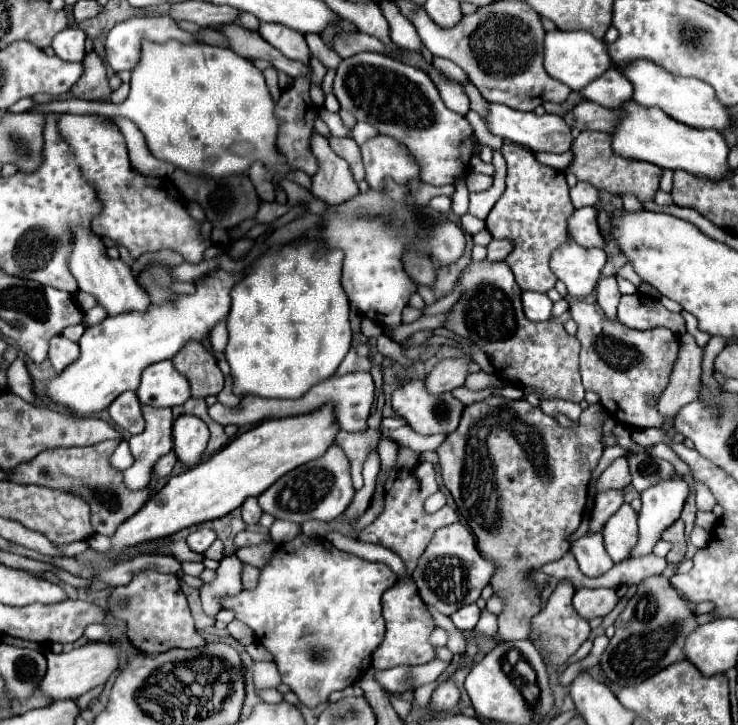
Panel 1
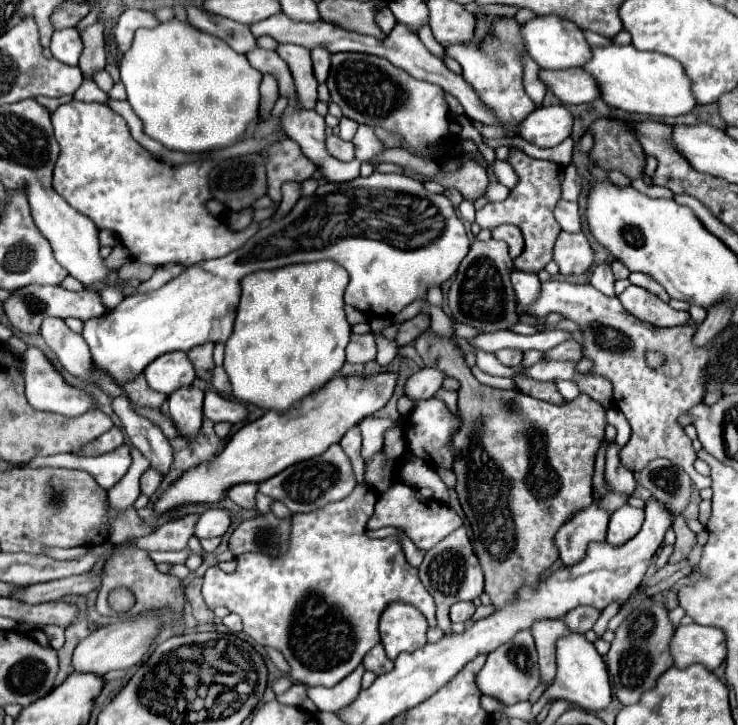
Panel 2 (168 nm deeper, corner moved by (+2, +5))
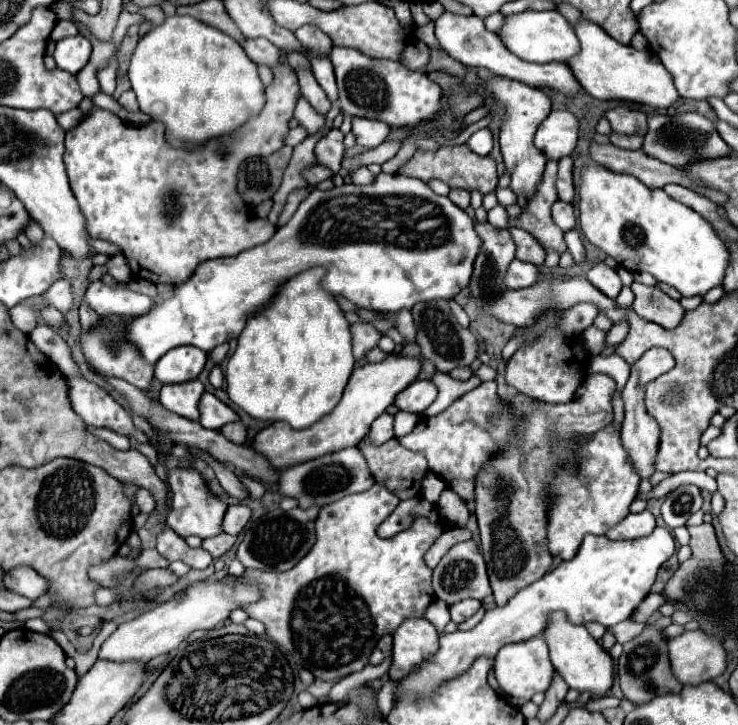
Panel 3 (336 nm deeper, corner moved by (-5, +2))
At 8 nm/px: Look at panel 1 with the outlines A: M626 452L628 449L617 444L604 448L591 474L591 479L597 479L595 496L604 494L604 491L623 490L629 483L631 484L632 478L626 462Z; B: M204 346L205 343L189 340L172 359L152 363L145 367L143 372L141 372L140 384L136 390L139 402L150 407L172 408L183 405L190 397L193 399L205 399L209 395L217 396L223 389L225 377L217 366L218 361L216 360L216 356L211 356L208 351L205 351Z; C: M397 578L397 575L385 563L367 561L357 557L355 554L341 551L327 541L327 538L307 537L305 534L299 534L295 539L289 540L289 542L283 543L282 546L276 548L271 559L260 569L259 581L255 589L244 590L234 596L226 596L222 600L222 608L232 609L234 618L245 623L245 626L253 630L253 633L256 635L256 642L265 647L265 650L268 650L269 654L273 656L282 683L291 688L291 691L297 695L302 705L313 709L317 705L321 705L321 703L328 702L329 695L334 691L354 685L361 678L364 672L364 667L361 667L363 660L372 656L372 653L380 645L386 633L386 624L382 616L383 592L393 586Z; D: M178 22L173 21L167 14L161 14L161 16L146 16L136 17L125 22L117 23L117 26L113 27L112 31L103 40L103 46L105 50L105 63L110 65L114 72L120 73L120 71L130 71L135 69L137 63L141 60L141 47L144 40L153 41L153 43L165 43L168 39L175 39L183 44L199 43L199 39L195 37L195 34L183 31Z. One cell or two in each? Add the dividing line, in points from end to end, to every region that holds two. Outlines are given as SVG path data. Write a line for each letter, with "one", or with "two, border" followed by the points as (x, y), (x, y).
A: two, border (624, 456), (618, 457), (596, 478)
B: two, border (170, 360), (172, 366), (187, 381), (191, 396)
C: one
D: one

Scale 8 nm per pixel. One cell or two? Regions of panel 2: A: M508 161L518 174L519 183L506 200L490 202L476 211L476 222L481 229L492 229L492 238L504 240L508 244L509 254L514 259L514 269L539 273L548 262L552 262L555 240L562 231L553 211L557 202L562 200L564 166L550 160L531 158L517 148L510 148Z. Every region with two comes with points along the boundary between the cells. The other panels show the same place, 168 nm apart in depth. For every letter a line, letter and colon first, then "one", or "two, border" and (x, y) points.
A: two, border (492, 229), (501, 223), (513, 223), (520, 230), (524, 247), (520, 254), (513, 258)

